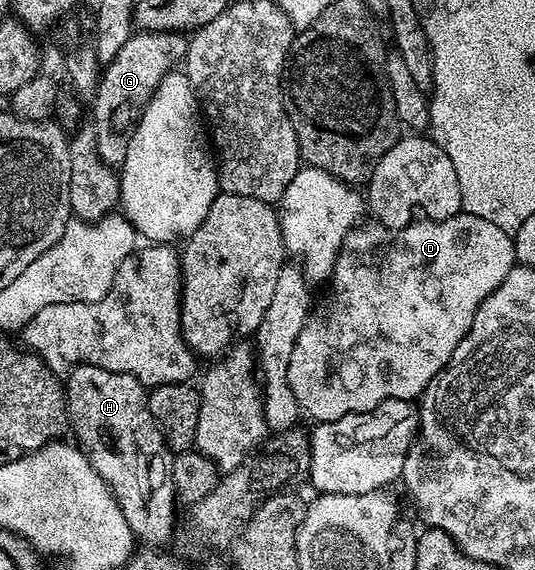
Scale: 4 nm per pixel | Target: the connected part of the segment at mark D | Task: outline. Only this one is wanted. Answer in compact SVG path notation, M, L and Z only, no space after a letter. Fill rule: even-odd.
M459 212L450 219L429 221L417 219L411 221L401 229L387 229L379 223L361 223L351 229L346 239L340 245L340 253L332 268L330 284L327 286L328 298L320 306L313 308L308 314L308 321L302 327L298 339L294 343L294 351L290 355L290 371L288 372L288 386L294 391L294 399L298 399L301 410L313 417L313 422L332 421L340 419L347 413L370 412L383 401L402 399L412 401L419 398L431 381L433 381L446 367L450 355L454 355L454 347L462 343L462 339L470 331L474 323L474 315L478 307L490 296L493 291L510 275L512 268L518 264L516 259L516 242L513 234L502 227L494 227L487 219L482 219L473 213Z

